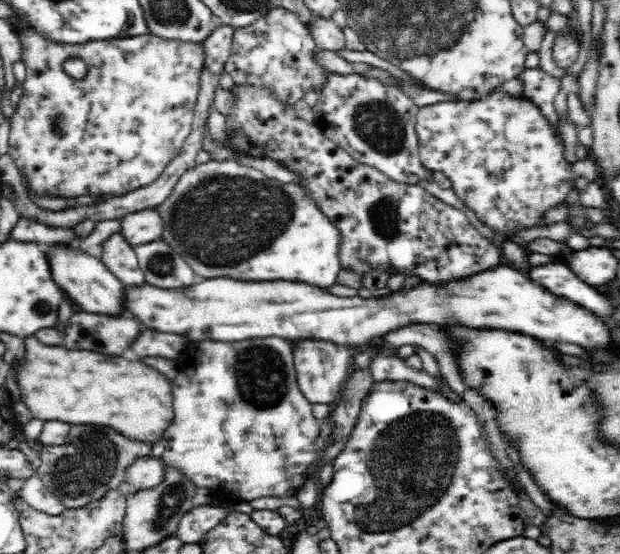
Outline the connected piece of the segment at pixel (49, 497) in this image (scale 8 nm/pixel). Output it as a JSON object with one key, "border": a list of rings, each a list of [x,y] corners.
{"border":[[[38,475],[30,477],[24,483],[24,487],[20,489],[20,499],[24,499],[30,507],[44,511],[48,515],[60,515],[66,511],[66,505],[62,505],[62,501],[46,489],[44,481]]]}

